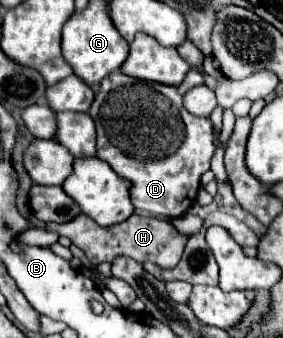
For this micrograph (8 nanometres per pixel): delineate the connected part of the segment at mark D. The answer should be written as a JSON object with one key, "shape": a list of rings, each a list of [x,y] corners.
{"shape":[[[192,69],[180,87],[166,87],[162,83],[140,81],[114,71],[100,83],[100,89],[90,107],[90,117],[96,123],[98,131],[98,157],[106,161],[120,177],[132,181],[132,203],[140,213],[152,217],[178,219],[194,205],[200,189],[200,175],[210,169],[212,155],[216,151],[214,143],[214,125],[208,117],[194,117],[182,105],[182,97],[192,87],[204,83],[204,75]]]}

